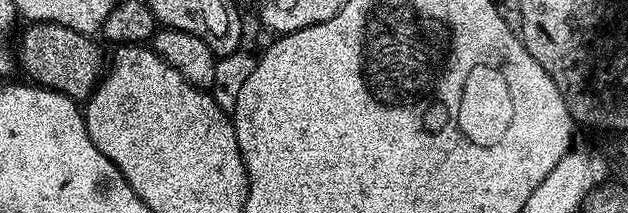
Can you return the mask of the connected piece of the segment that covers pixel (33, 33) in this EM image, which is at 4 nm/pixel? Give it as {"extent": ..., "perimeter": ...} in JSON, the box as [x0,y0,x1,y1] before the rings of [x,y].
{"extent":[16,21,104,102],"perimeter":[[[35,21],[26,27],[19,44],[16,44],[17,63],[27,75],[25,77],[78,102],[88,99],[104,72],[100,50],[93,41],[95,39],[60,23]]]}

